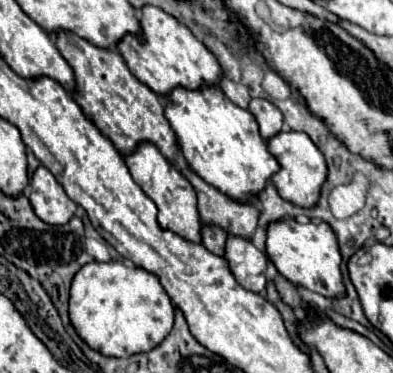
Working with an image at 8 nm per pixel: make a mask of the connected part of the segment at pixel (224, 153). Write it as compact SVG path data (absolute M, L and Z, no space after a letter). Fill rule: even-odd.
M201 86L197 90L173 88L167 94L165 118L169 120L191 170L233 200L249 200L263 190L269 178L279 170L277 160L259 134L253 114L233 104L219 86Z

